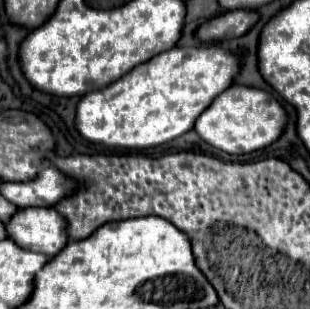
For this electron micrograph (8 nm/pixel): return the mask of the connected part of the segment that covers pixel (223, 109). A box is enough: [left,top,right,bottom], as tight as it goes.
[194,85,288,155]

